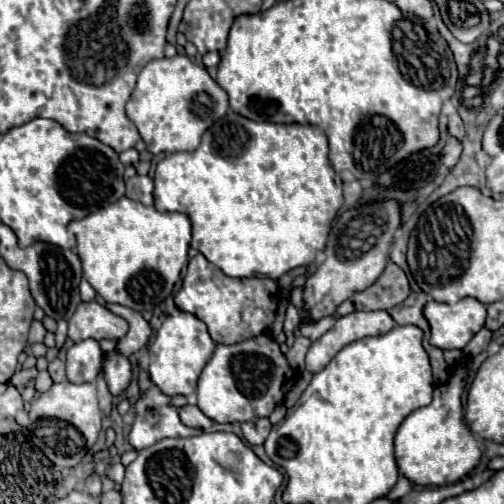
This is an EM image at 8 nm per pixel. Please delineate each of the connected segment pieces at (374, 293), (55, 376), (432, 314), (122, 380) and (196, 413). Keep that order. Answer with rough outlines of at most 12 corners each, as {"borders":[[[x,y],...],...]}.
{"borders":[[[388,262],[380,278],[336,310],[390,310],[404,302],[410,284],[404,270]],[[60,358],[52,360],[48,374],[54,382],[64,382],[64,362]],[[476,298],[426,302],[430,344],[464,348],[484,326]],[[116,352],[106,354],[102,368],[112,396],[128,388],[132,366]],[[182,406],[180,418],[190,428],[210,430],[210,420],[198,406]]]}

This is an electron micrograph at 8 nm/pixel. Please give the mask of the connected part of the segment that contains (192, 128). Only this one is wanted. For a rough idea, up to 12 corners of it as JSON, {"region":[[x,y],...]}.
{"region":[[188,56],[148,62],[126,104],[152,154],[196,150],[228,94]]}

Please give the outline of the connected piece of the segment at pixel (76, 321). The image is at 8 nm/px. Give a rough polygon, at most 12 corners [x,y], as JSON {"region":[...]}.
{"region":[[96,300],[68,320],[68,338],[120,340],[128,322]]}

